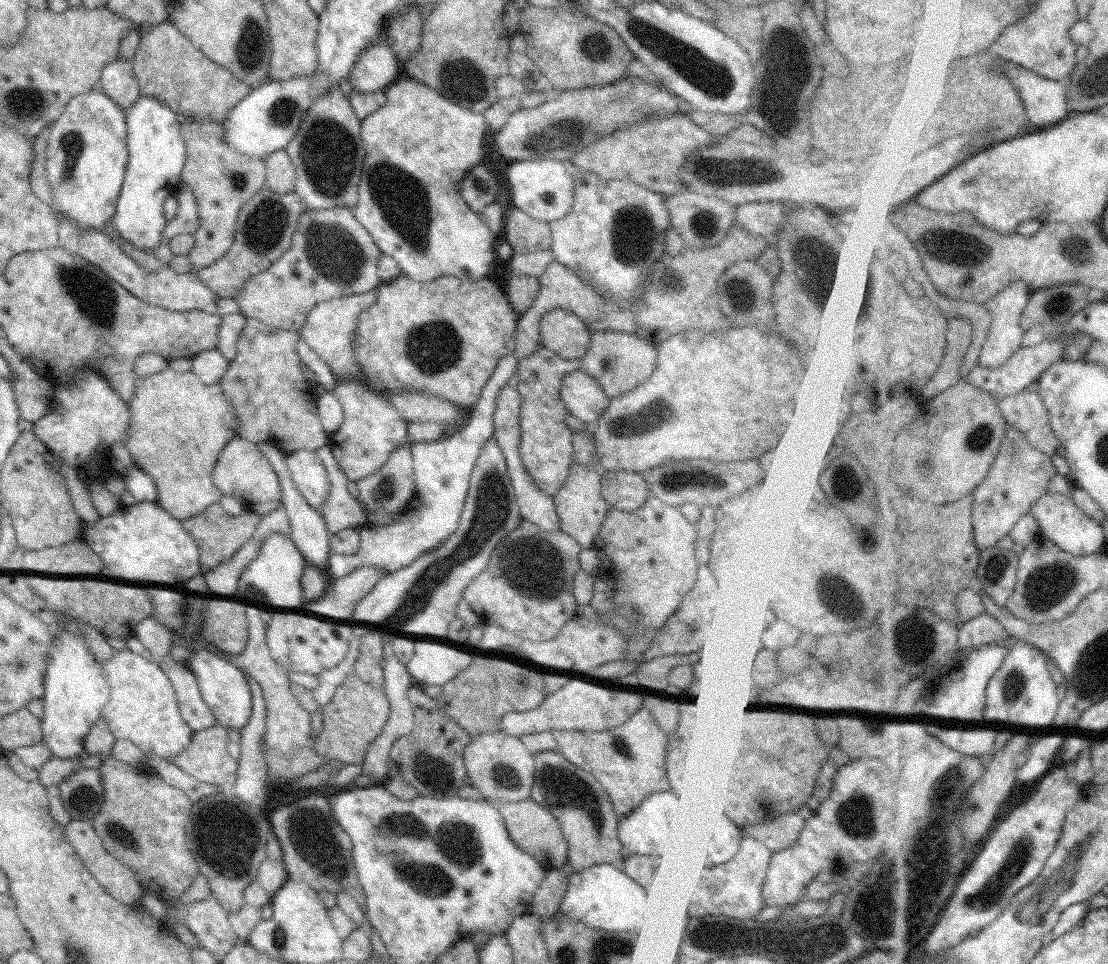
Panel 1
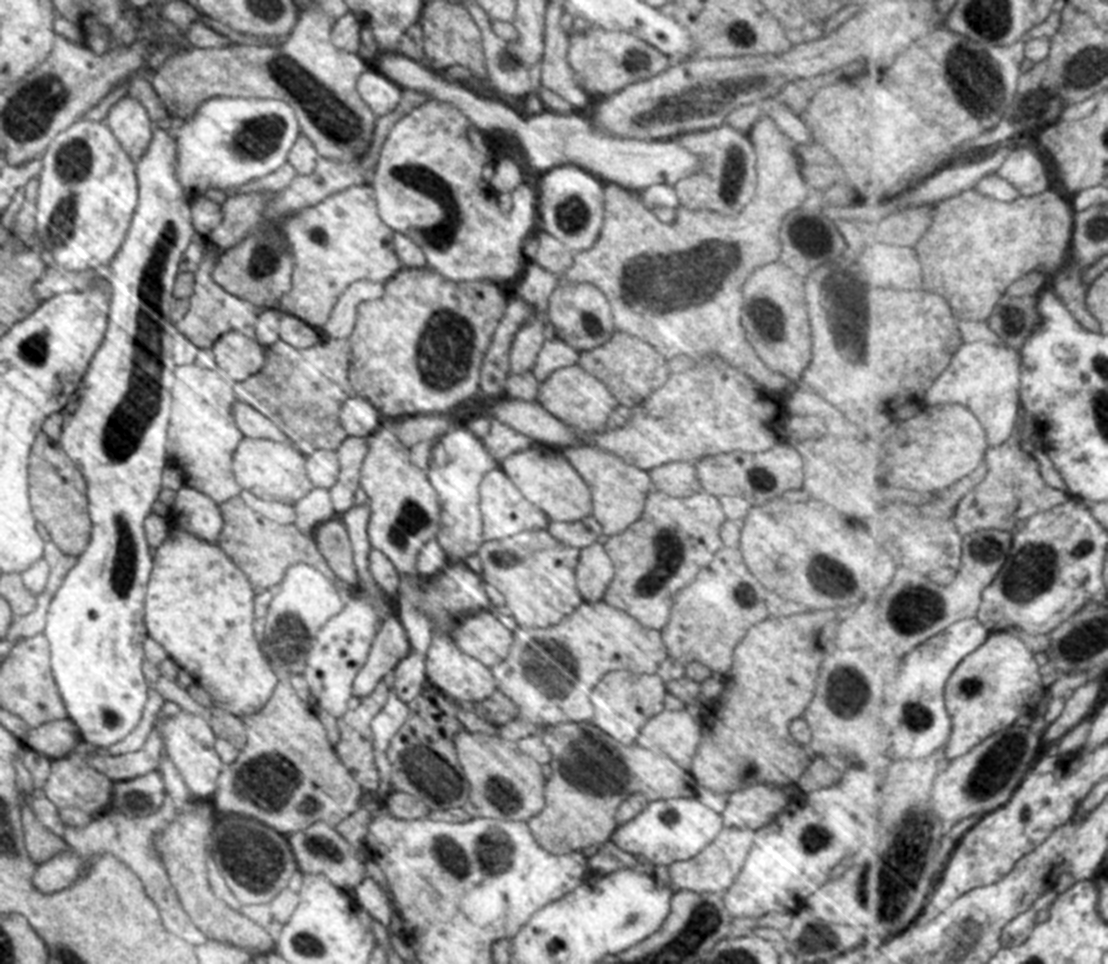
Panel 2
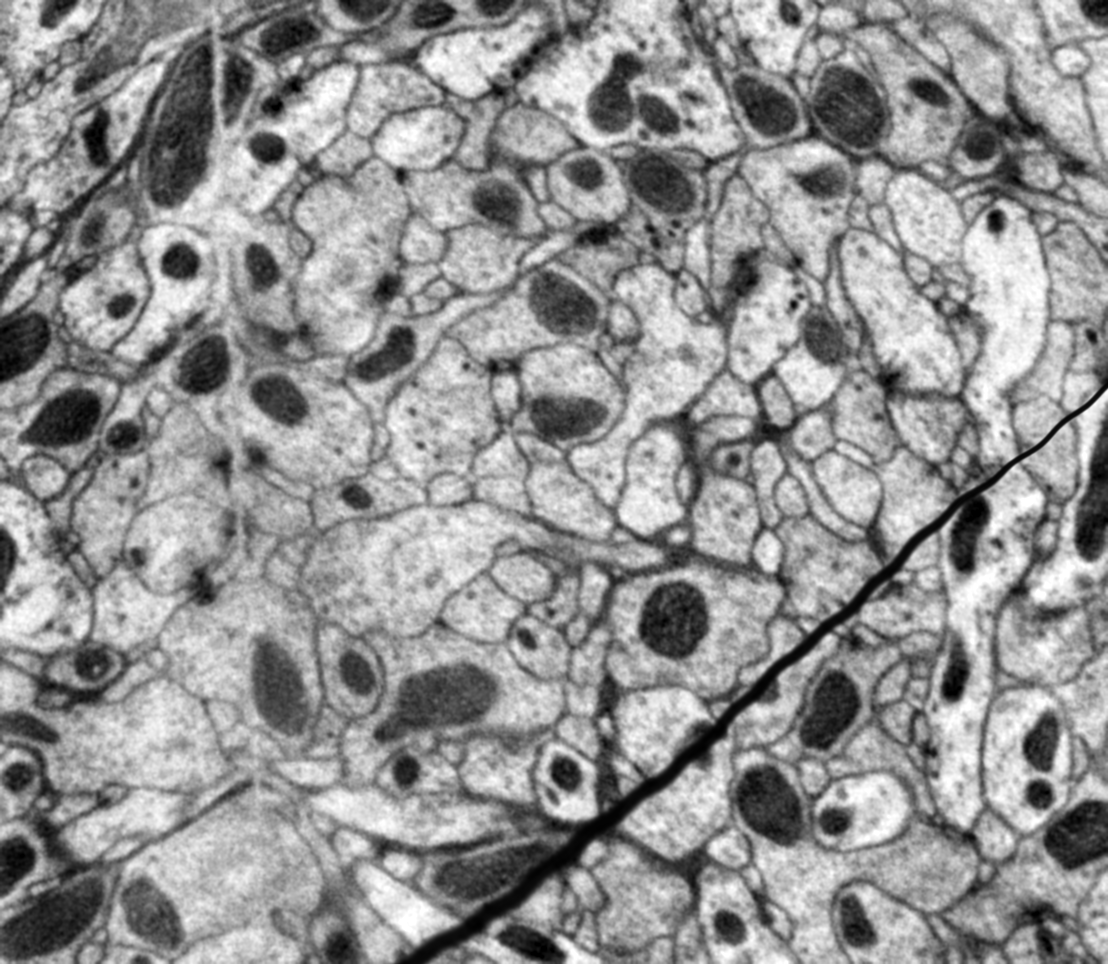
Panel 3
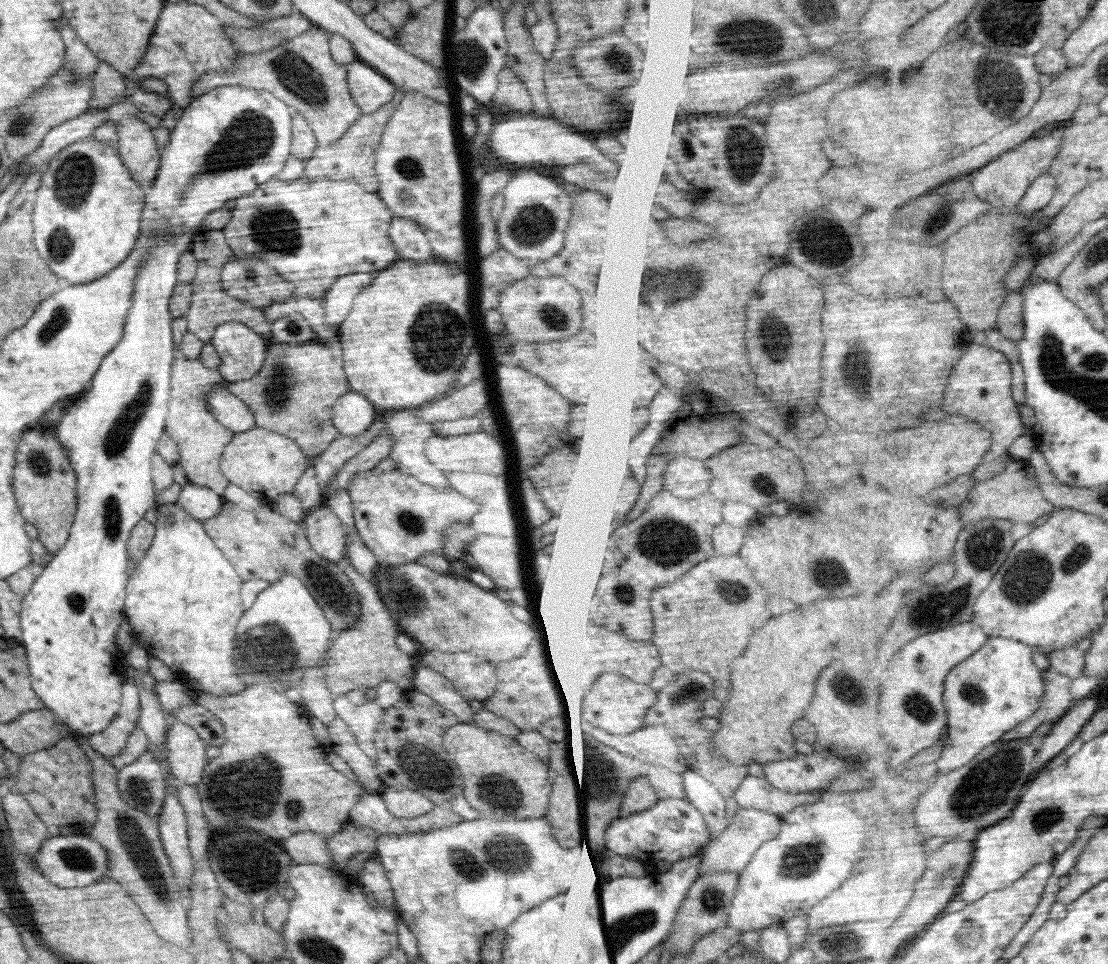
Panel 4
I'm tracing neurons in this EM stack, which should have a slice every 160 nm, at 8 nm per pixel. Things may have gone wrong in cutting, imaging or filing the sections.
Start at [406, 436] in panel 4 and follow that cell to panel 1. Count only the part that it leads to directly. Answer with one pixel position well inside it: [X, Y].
[443, 471]

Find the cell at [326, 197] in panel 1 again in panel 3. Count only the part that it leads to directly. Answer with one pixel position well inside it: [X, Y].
[929, 867]

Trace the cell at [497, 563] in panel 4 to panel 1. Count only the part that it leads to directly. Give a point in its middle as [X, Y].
[529, 587]

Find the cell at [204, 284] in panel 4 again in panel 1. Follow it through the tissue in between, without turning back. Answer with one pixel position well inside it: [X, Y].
[62, 316]

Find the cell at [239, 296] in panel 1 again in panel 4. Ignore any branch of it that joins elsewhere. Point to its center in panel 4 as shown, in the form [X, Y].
[313, 232]

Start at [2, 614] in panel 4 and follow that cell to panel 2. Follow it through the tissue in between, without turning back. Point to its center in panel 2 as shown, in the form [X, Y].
[22, 601]

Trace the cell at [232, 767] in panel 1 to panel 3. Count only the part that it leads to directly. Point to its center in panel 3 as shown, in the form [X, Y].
[872, 173]

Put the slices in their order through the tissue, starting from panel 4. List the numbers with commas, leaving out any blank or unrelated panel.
4, 2, 3, 1

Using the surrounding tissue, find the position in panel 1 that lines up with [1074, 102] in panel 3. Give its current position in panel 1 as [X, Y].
[5, 838]

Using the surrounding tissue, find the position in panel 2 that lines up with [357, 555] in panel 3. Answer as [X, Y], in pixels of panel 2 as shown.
[757, 421]

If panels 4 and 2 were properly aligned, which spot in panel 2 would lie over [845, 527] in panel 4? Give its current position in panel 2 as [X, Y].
[847, 523]

